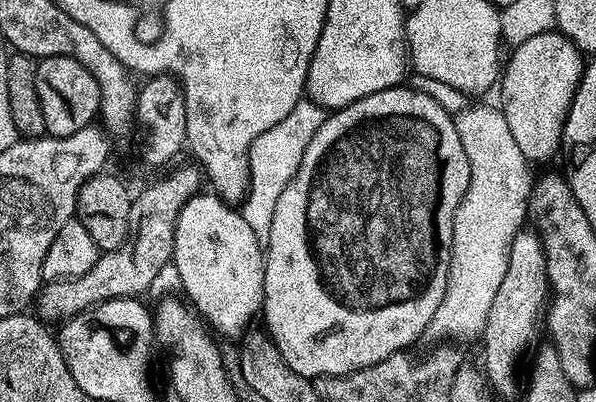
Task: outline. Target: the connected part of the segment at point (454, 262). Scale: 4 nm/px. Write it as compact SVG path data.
M498 105L471 106L456 113L454 119L471 175L469 188L453 220L447 287L433 320L427 325L425 334L428 339L478 339L482 335L493 296L497 296L497 287L501 280L505 280L509 248L524 227L527 197L533 185L532 167L521 148L517 148L517 140L513 140L513 132L509 132L509 124Z

